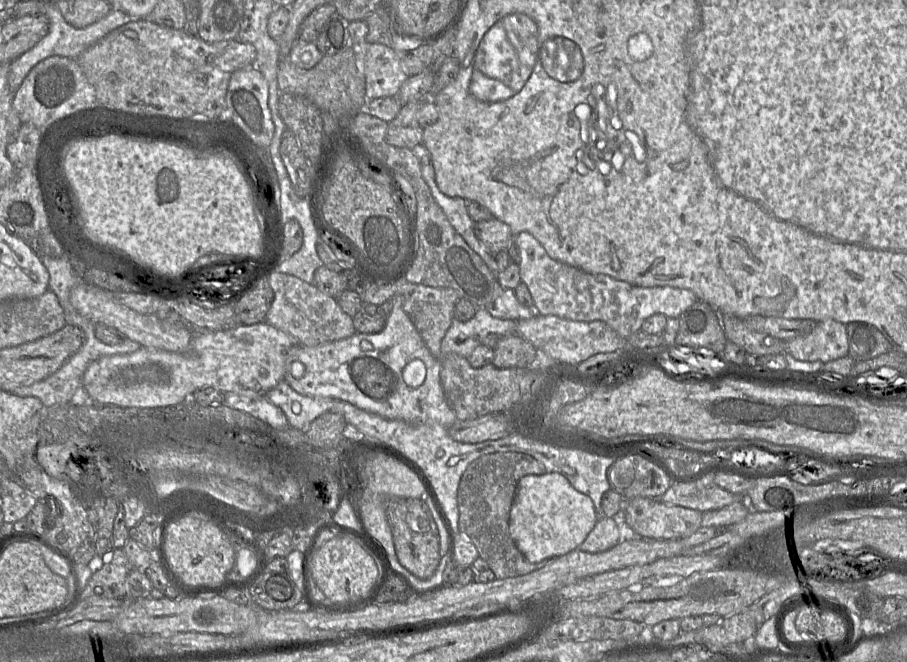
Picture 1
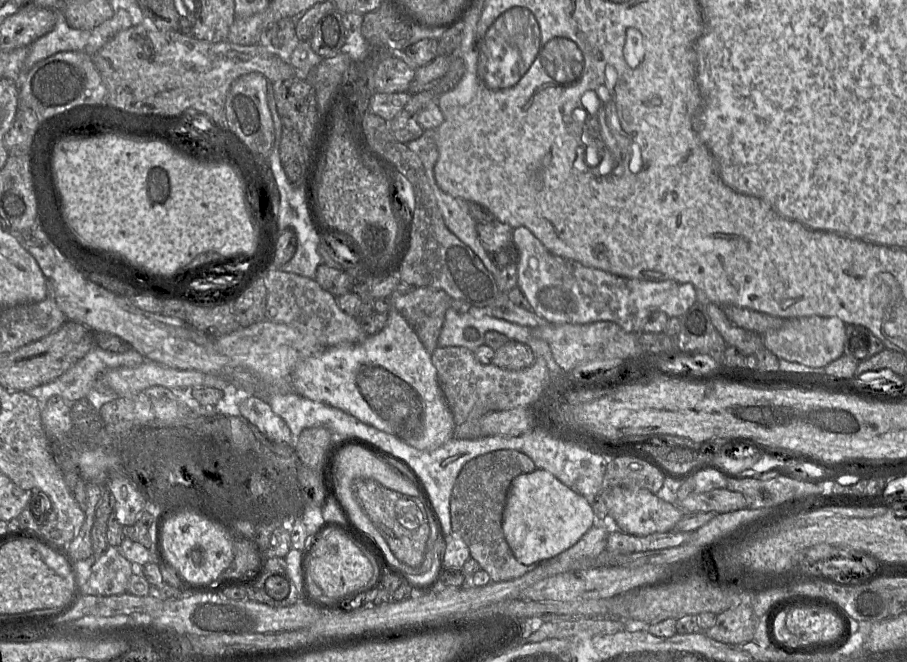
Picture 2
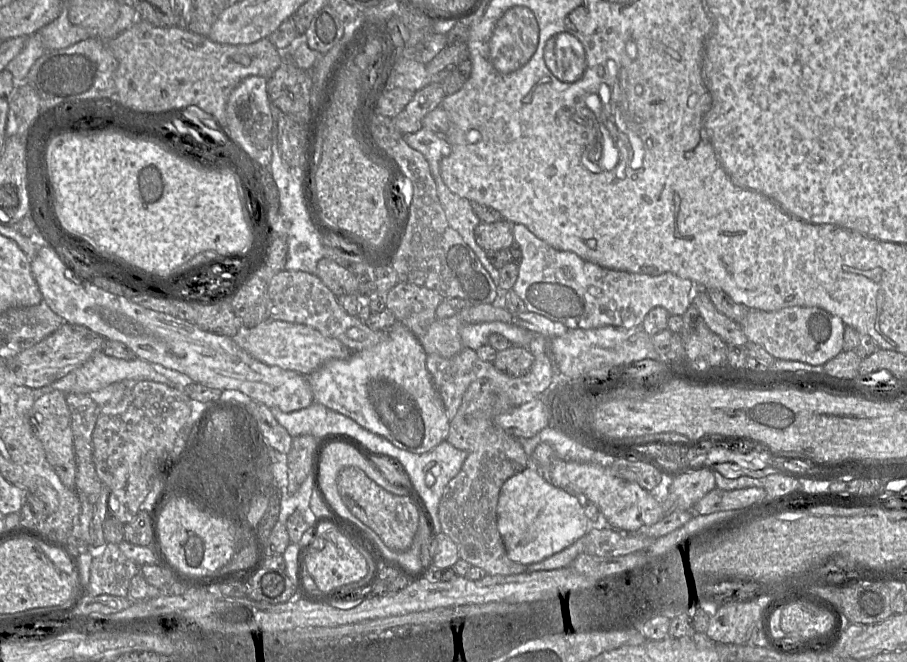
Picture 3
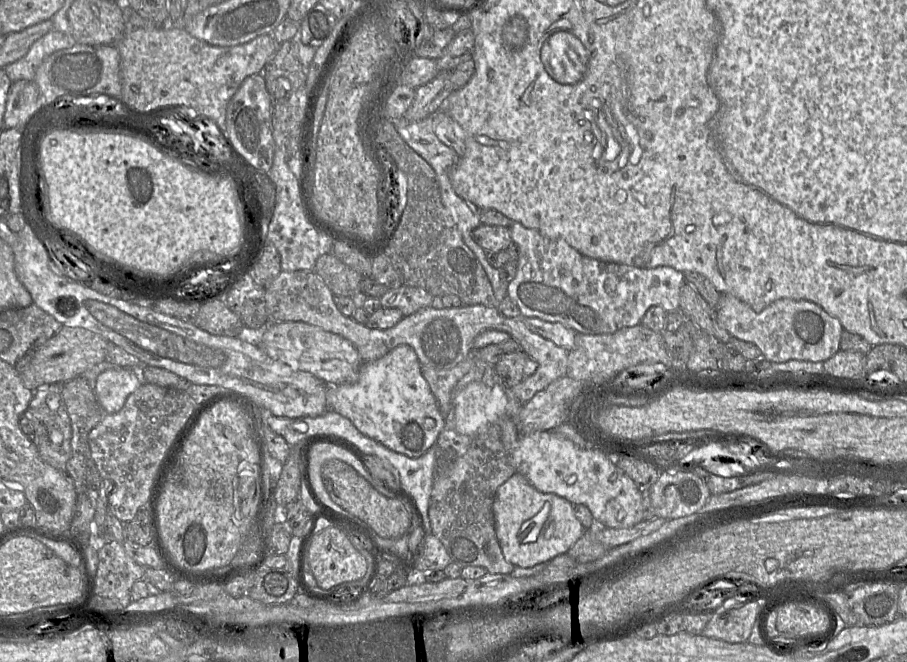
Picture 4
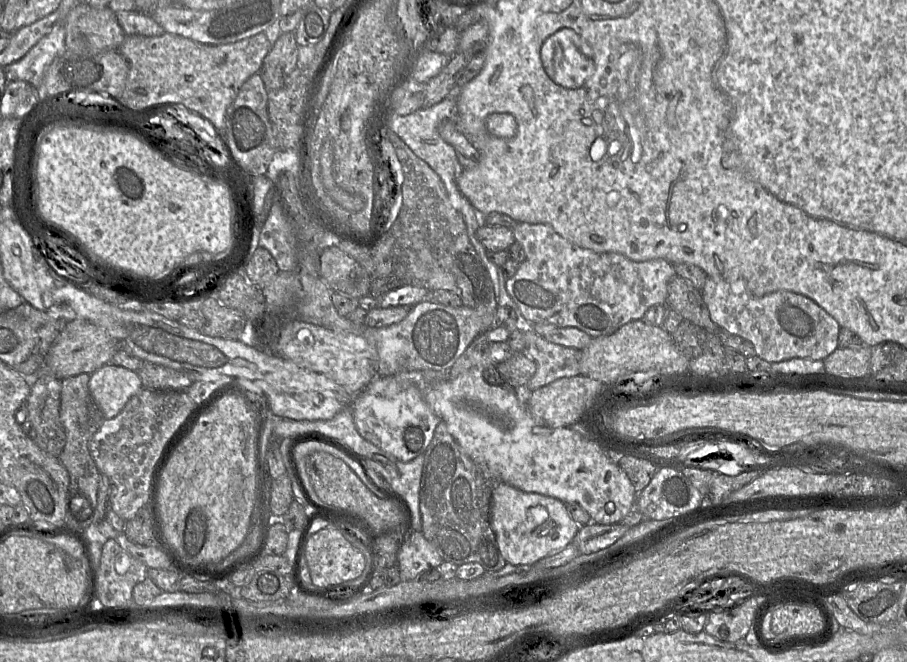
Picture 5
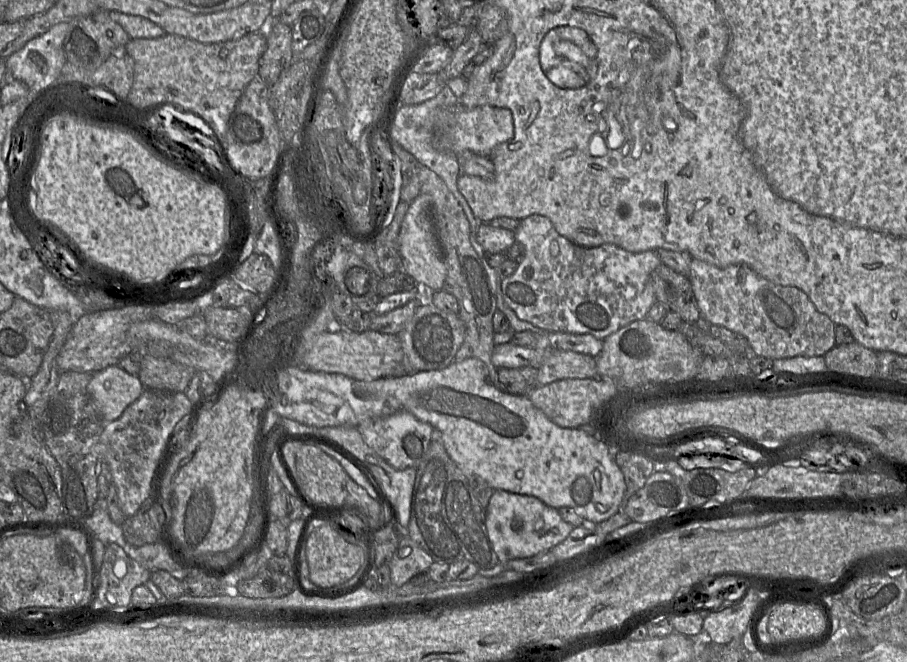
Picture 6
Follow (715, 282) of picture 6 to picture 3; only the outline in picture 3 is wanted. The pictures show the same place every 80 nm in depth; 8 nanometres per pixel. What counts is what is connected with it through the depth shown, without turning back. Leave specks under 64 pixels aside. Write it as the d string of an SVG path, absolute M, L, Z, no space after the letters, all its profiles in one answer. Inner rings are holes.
M791 306L777 311L749 309L741 323L749 342L763 347L775 359L824 365L843 351L845 323L818 307Z

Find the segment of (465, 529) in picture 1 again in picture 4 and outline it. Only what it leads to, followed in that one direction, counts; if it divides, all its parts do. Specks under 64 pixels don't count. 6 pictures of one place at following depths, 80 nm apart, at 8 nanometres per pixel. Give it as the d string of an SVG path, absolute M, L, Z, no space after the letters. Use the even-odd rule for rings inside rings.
M475 352L474 366L457 383L457 394L471 382L499 386L506 395L506 416L476 436L460 434L455 429L454 407L447 415L445 426L435 443L434 481L429 499L428 517L432 534L439 539L451 561L461 567L480 566L490 574L510 574L514 565L508 563L501 551L494 528L492 511L497 489L516 469L511 450L519 439L514 418L522 407L512 389L504 384L491 365Z

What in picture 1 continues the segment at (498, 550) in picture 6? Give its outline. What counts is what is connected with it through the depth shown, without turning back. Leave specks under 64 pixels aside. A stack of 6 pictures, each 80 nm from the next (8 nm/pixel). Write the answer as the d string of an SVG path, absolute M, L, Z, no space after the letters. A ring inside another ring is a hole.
M557 472L525 475L517 484L509 514L509 534L518 550L531 563L557 558L577 549L597 522L590 497L578 492Z

